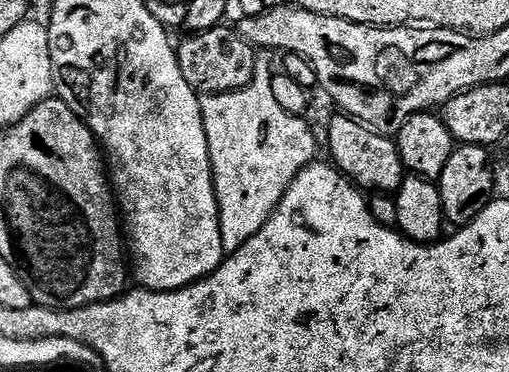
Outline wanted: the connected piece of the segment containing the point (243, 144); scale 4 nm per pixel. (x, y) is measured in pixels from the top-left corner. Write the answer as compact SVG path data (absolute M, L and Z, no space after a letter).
M258 65L252 81L245 87L222 95L200 96L201 116L207 133L213 184L219 205L219 227L223 249L227 253L239 250L259 233L259 229L263 229L263 225L293 184L293 178L318 158L317 135L309 128L308 118L287 113L287 109L281 108L279 101L275 101L275 93L271 89L273 77L272 70L268 71L265 65Z

